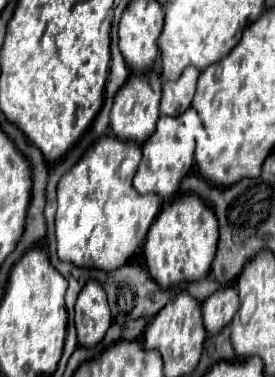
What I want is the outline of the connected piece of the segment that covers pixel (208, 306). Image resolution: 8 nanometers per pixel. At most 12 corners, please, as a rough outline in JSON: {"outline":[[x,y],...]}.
{"outline":[[235,286],[213,292],[203,302],[207,332],[231,322],[239,296]]}

